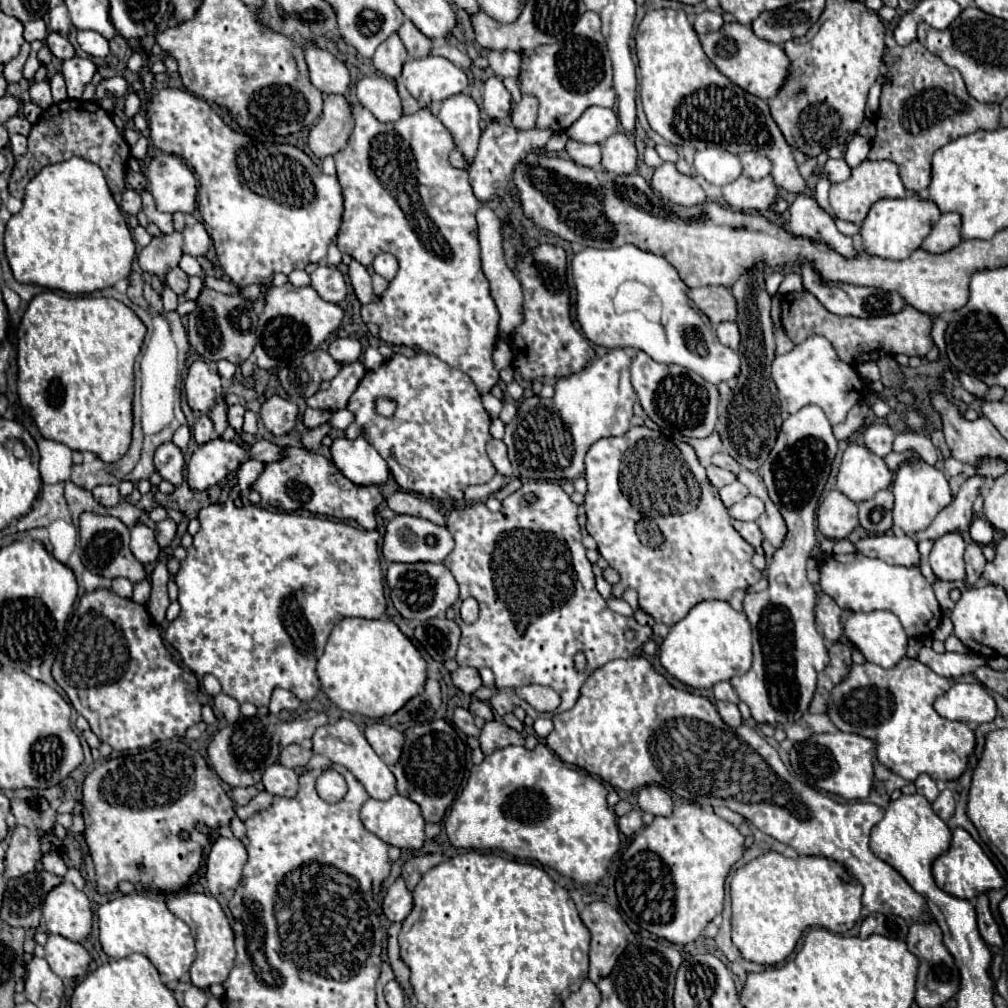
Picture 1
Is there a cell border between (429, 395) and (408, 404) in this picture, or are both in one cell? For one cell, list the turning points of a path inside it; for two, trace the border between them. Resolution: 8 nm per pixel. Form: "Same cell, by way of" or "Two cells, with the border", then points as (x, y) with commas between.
Same cell, by way of (420, 406)

